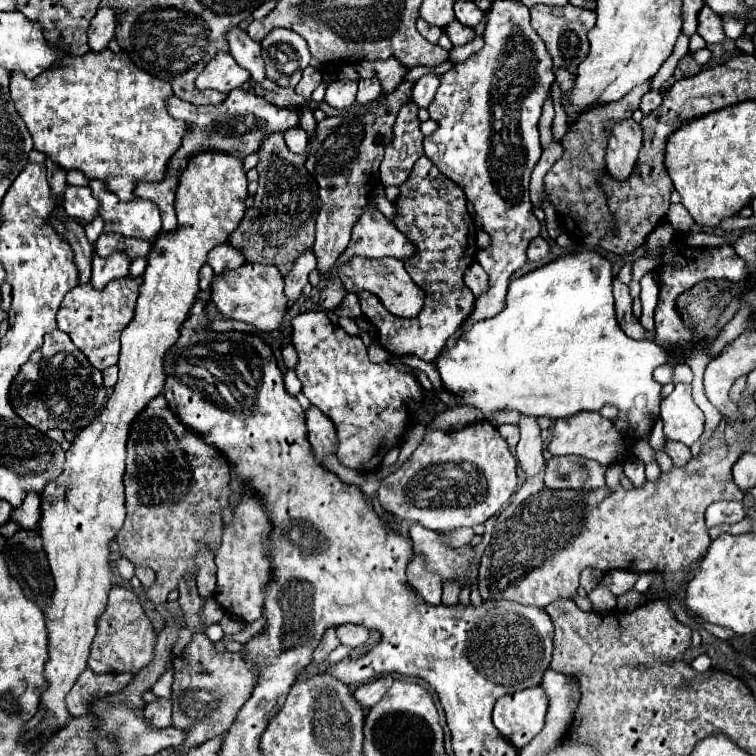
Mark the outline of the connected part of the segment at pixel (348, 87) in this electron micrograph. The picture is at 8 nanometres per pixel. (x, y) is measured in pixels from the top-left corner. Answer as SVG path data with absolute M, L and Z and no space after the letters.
M338 80L338 82L328 86L324 100L332 108L348 108L350 104L354 104L356 90L358 90L358 82L356 80Z

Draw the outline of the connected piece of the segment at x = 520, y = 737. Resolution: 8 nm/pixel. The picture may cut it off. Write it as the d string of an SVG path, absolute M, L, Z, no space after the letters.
M540 686L502 696L494 706L494 726L518 750L524 748L544 726L548 696Z

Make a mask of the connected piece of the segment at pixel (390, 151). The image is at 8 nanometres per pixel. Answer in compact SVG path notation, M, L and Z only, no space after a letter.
M404 104L396 118L392 142L388 144L380 164L380 182L384 186L400 186L408 180L414 162L424 156L422 140L424 134L420 132L418 106Z

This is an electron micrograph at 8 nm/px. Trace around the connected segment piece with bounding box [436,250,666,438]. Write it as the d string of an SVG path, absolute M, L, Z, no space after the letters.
M576 250L554 262L514 278L508 286L506 308L494 318L478 322L468 336L460 336L448 352L436 358L436 366L446 390L478 408L484 418L494 410L510 408L520 414L566 418L582 410L614 406L628 416L628 434L642 438L660 418L662 384L652 378L652 370L666 362L666 352L650 340L628 338L614 314L612 264L594 250Z

